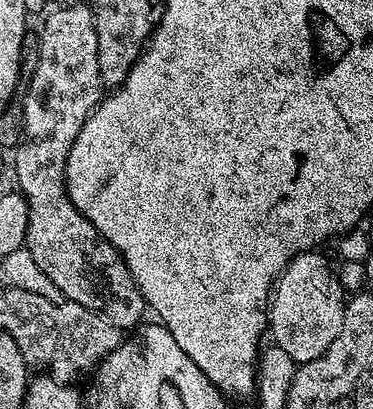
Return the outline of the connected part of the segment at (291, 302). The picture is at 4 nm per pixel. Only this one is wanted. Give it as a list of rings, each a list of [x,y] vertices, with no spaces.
[[[319,251],[304,252],[290,260],[288,266],[275,281],[267,305],[267,327],[278,347],[295,364],[303,364],[318,358],[336,340],[344,322],[347,295],[340,286],[335,269]]]

